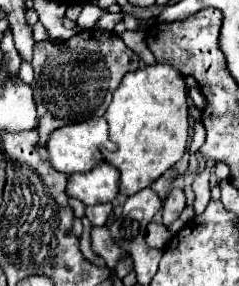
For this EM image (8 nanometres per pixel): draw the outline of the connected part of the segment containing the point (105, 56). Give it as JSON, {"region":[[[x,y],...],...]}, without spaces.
{"region":[[[101,28],[81,30],[61,44],[37,42],[33,54],[35,80],[31,82],[37,104],[39,144],[45,146],[49,134],[61,126],[101,118],[107,112],[113,92],[123,74],[139,68],[139,56],[115,34]]]}

